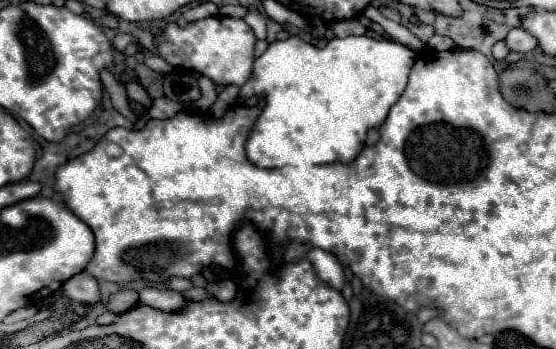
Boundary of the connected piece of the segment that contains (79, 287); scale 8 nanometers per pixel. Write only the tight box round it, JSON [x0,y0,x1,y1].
[62,272,100,304]

